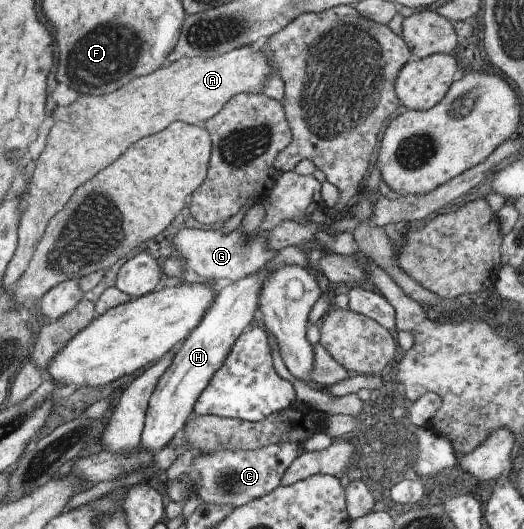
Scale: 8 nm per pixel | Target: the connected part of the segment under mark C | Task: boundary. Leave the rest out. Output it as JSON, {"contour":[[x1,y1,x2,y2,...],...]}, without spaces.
{"contour":[[281,443,252,451,219,451,195,453,189,474,169,482,169,496,175,502,189,499,188,483,196,483,196,492,202,503,231,505,234,508,249,504,252,500,267,496,280,486,284,472,302,454,302,446]]}

